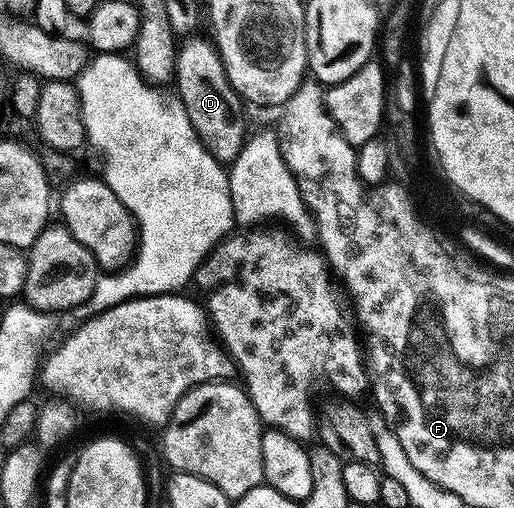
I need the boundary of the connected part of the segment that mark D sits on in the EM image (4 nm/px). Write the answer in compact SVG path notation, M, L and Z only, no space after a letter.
M193 34L180 41L177 49L175 91L181 97L187 115L203 146L222 162L231 162L247 139L243 101L225 73L221 54L212 39Z

